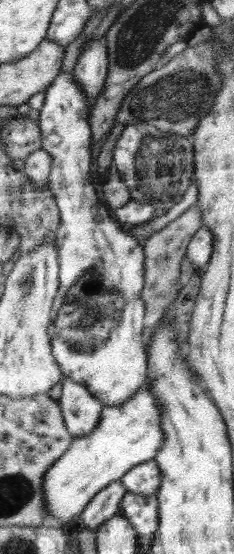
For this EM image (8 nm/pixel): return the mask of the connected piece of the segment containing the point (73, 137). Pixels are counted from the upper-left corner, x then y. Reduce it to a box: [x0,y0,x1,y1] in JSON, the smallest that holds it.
[37,39,149,406]

